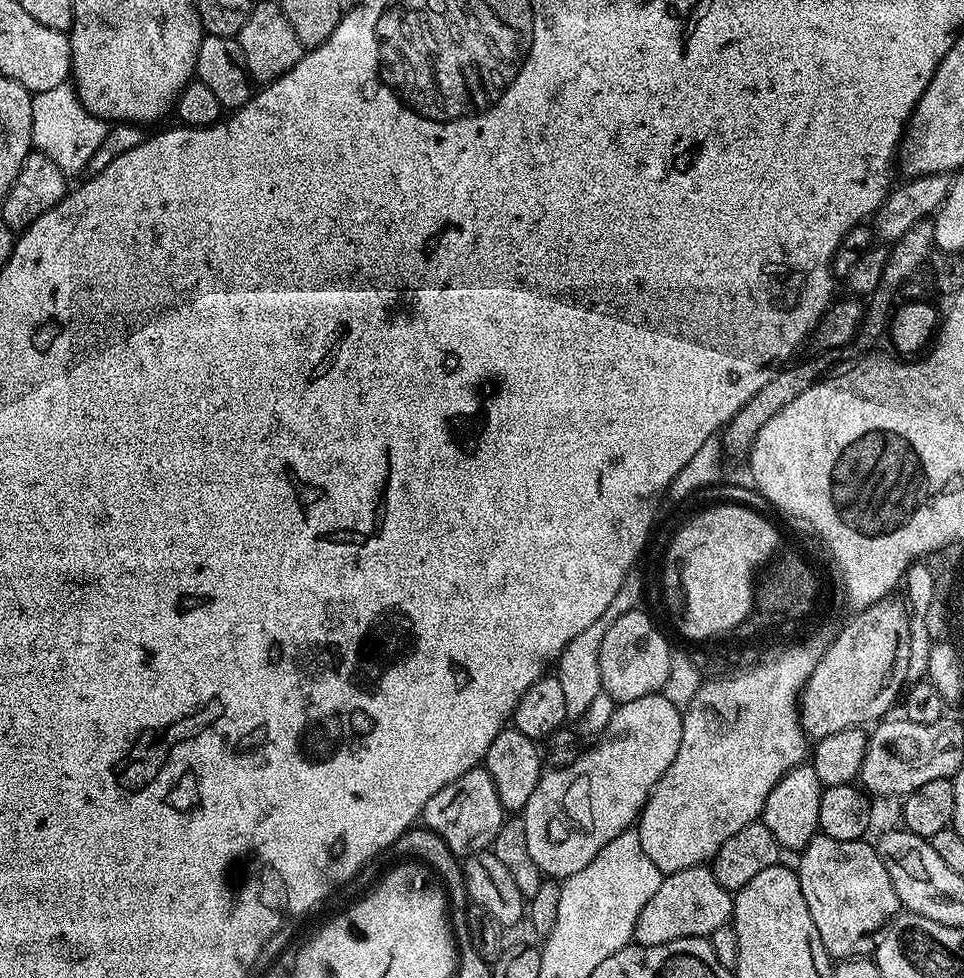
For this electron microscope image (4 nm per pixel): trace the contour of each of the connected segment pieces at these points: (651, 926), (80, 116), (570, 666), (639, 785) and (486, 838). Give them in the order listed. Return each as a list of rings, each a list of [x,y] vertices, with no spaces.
[[[701,866],[667,873],[661,879],[654,898],[642,906],[635,924],[635,941],[644,946],[664,945],[684,937],[709,937],[732,918],[734,896],[718,882],[711,867]]]
[[[71,83],[62,86],[54,86],[54,90],[42,90],[32,97],[32,146],[35,151],[46,154],[58,170],[64,172],[65,177],[73,178],[96,156],[96,151],[104,144],[108,136],[109,121],[98,118],[82,106],[82,102],[76,97],[76,89]]]
[[[636,570],[629,572],[626,582],[618,586],[618,594],[614,594],[614,599],[610,601],[610,607],[604,611],[602,618],[597,618],[587,630],[578,634],[578,638],[570,641],[554,665],[554,675],[558,682],[562,682],[569,717],[581,716],[590,706],[590,702],[602,695],[602,670],[598,670],[598,650],[602,650],[602,638],[606,638],[606,630],[610,630],[612,623],[622,614],[637,611],[639,604],[636,603],[644,592],[644,580],[638,573]]]
[[[663,694],[626,700],[617,703],[614,718],[610,718],[606,730],[599,733],[597,740],[600,741],[593,748],[586,749],[573,764],[568,764],[565,768],[556,768],[553,772],[545,771],[541,775],[538,786],[534,786],[534,794],[530,794],[530,802],[526,802],[526,806],[522,810],[522,815],[526,822],[526,844],[530,850],[530,858],[534,858],[534,862],[545,877],[557,876],[557,881],[563,882],[568,877],[578,874],[578,870],[584,869],[596,857],[598,850],[602,850],[602,846],[614,842],[614,838],[618,838],[618,834],[629,831],[637,823],[639,814],[644,808],[645,802],[648,801],[648,795],[654,790],[654,786],[660,781],[662,774],[666,774],[666,770],[670,770],[670,762],[674,762],[674,754],[678,754],[678,746],[682,746],[683,729],[684,718],[681,709],[676,708],[674,702],[670,702]]]
[[[477,766],[462,774],[462,778],[442,786],[442,790],[438,790],[438,794],[426,802],[422,824],[438,834],[438,838],[450,846],[457,858],[467,858],[475,852],[491,849],[505,819],[506,813],[498,798],[498,790],[494,790],[494,778],[490,778],[483,766]]]

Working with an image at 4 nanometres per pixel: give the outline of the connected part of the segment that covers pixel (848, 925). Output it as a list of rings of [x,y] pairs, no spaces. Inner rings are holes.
[[[818,834],[799,853],[802,898],[806,898],[810,918],[814,918],[814,926],[818,926],[822,946],[826,946],[829,956],[836,962],[867,957],[873,951],[874,937],[901,911],[898,894],[894,894],[894,882],[890,882],[890,874],[886,874],[886,866],[882,866],[882,858],[875,847],[868,843],[867,839],[839,840]]]

